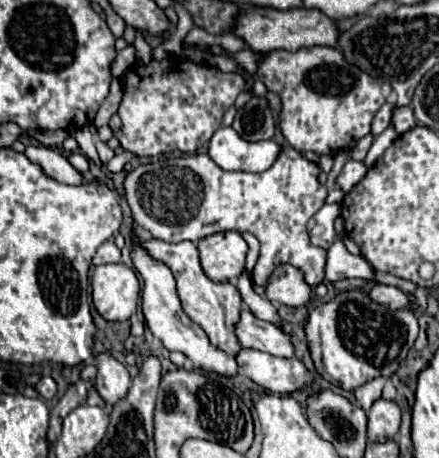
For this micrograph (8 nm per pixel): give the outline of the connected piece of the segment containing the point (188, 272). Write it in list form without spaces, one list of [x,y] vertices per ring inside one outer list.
[[[146,237],[140,241],[140,245],[148,251],[148,255],[160,263],[164,263],[176,279],[176,289],[178,289],[178,297],[182,303],[184,313],[204,329],[204,333],[208,335],[210,343],[222,351],[226,351],[228,355],[236,355],[240,349],[240,343],[234,335],[234,325],[238,321],[238,313],[240,313],[240,303],[242,297],[238,293],[238,289],[232,283],[214,283],[210,281],[198,261],[198,249],[194,243],[190,241],[180,241],[180,243],[168,243],[168,241],[160,241],[154,237]]]

